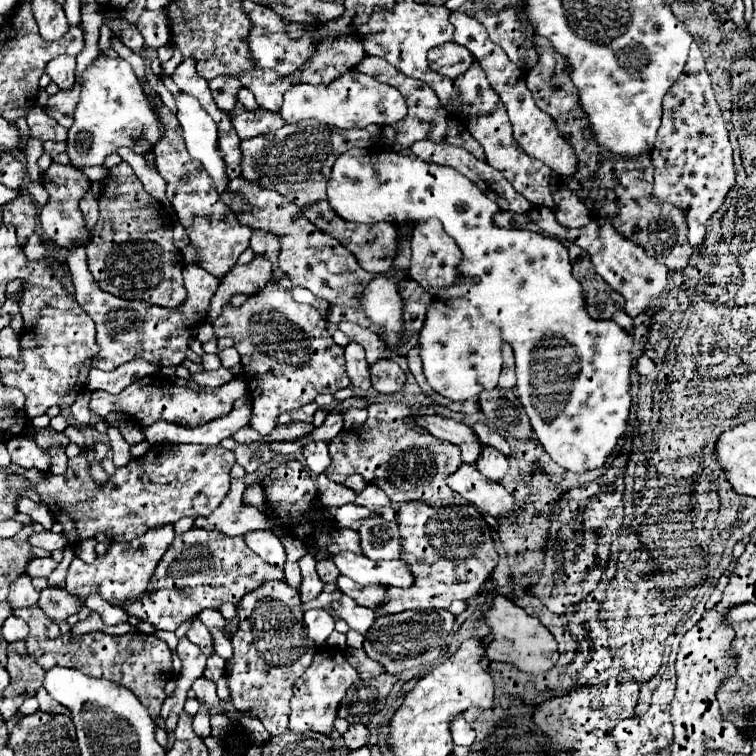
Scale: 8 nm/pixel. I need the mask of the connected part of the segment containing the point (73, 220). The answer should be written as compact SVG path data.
M52 164L42 174L42 184L50 194L50 202L40 212L40 224L46 232L46 236L66 250L68 250L68 246L76 246L76 242L80 242L80 246L86 246L92 240L92 234L84 226L84 218L82 218L82 212L78 208L78 202L86 194L86 190L90 190L90 180L84 176L84 172L76 170L70 164L68 166Z

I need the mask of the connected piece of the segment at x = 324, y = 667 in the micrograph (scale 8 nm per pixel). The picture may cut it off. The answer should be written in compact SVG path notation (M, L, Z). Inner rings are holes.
M318 650L314 654L314 662L310 668L294 682L294 696L292 696L292 714L290 714L290 732L304 734L308 730L328 734L334 726L332 722L336 720L336 710L338 702L344 698L348 688L360 680L356 668L352 668L346 662L344 652L340 650Z

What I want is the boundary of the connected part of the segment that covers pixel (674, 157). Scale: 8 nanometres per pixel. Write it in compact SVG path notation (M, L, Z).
M704 64L684 66L678 80L664 96L662 110L662 126L652 150L656 168L652 198L686 208L690 228L688 238L690 244L698 248L704 240L706 220L722 206L724 196L734 186L732 148Z

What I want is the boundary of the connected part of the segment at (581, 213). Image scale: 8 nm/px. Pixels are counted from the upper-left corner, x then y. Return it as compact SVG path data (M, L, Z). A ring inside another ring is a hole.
M560 186L554 194L552 194L554 202L556 202L556 220L562 226L568 228L582 228L590 222L590 212L584 206L582 198L578 194L572 194L568 190L568 186Z

